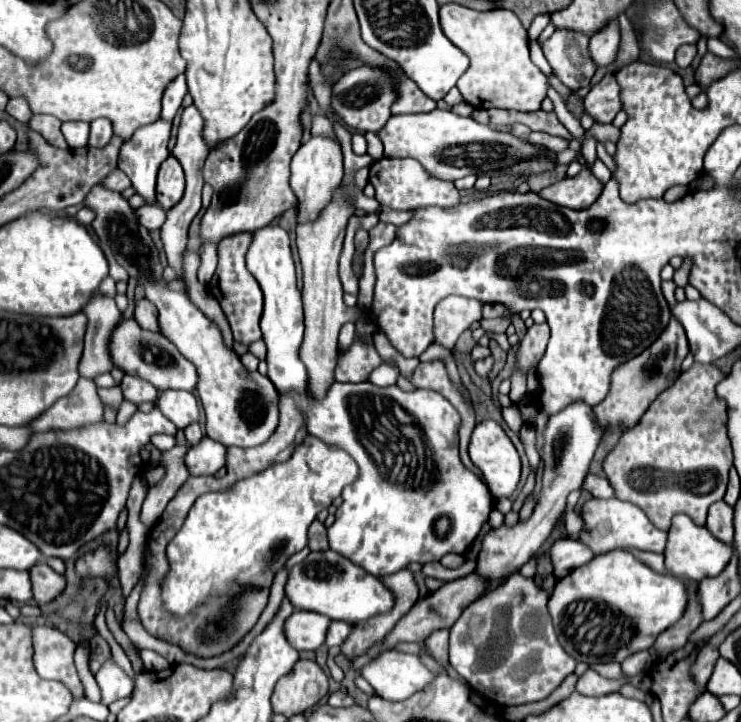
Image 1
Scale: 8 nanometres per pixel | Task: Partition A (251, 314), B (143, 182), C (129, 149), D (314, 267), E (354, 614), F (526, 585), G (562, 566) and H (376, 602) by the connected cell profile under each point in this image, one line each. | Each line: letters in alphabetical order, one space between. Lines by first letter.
A
B C
D
E H
F
G

